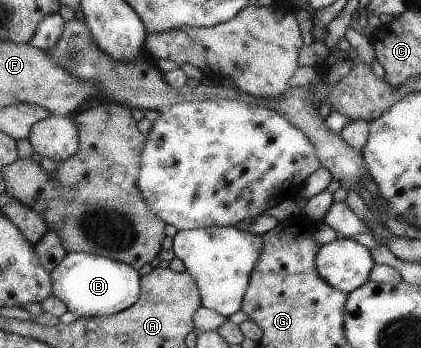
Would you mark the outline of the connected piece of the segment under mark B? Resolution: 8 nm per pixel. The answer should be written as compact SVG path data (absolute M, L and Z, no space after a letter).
M68 252L51 271L53 295L79 317L110 316L136 304L141 297L141 273L136 267L97 254Z

